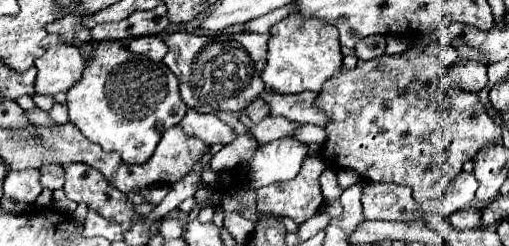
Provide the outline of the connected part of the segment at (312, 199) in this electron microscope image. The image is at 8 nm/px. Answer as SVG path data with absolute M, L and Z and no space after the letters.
M308 156L302 164L300 174L290 180L290 182L276 182L270 186L264 186L260 190L256 190L256 202L258 202L258 210L262 212L274 212L276 216L288 216L292 218L296 224L302 224L306 218L314 216L318 212L318 204L324 204L324 196L320 190L320 174L324 172L326 162L320 156Z

